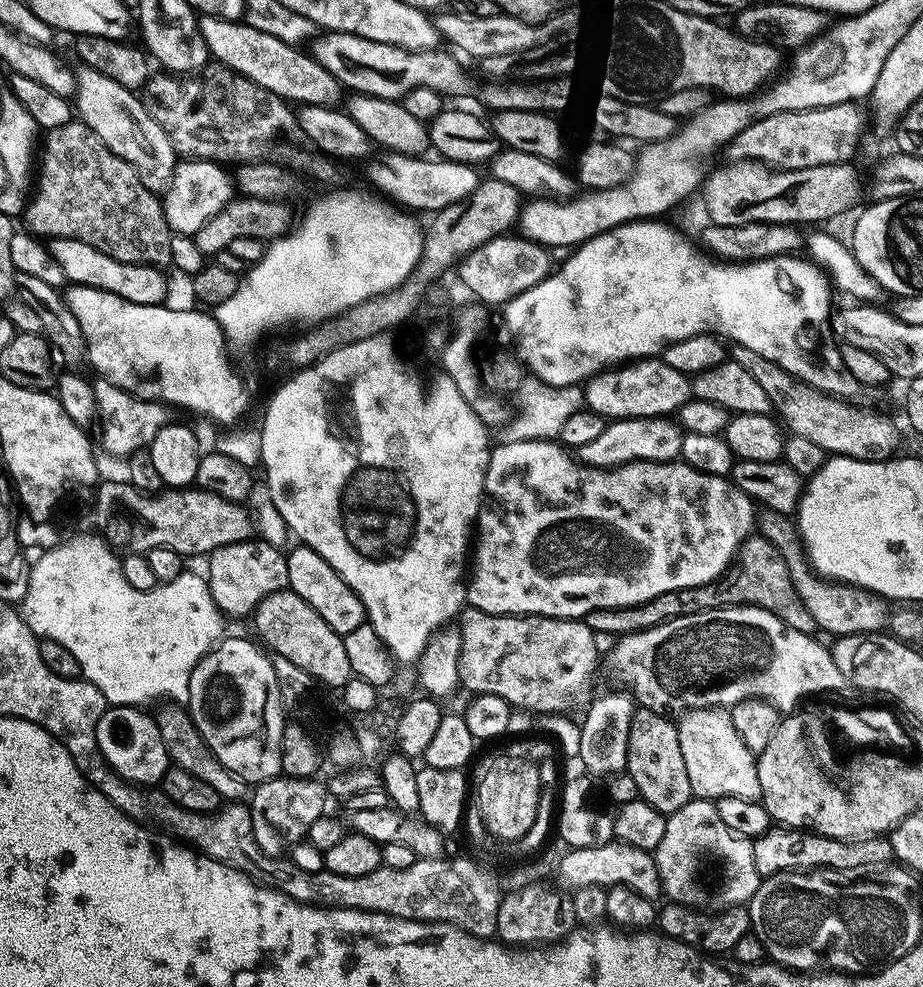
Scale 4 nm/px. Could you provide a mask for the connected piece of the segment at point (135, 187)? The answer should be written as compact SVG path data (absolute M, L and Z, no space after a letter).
M76 118L66 126L49 128L43 133L34 191L22 213L23 220L23 227L37 238L78 238L78 242L86 242L102 250L102 254L118 258L118 262L157 266L172 263L170 242L174 233L166 222L161 197L142 186L142 178L136 173L136 168L130 166L130 162L118 158L118 154L114 154L114 150L110 150L110 146L106 146L106 142L102 142L94 130L90 130L90 126Z

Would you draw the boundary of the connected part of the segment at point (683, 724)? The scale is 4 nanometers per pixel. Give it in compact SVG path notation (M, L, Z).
M689 708L679 717L676 730L693 797L713 802L727 796L743 800L760 800L757 753L751 752L746 742L738 738L738 730L734 730L731 715L725 709Z

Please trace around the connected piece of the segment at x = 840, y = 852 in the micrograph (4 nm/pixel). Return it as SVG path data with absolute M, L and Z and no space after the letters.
M773 826L752 840L754 866L761 878L779 872L816 870L812 868L872 868L893 859L892 841L888 838L861 838L855 842L831 840L799 828Z

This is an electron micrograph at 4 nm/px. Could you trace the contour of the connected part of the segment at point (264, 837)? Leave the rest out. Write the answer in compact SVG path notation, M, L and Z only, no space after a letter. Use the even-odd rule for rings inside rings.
M279 775L264 780L251 793L248 805L251 810L252 833L259 848L268 856L280 856L293 844L303 839L307 832L327 811L329 801L327 785L318 778Z

